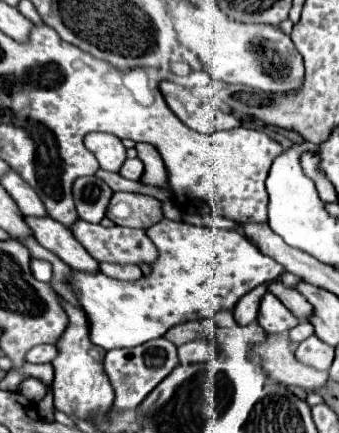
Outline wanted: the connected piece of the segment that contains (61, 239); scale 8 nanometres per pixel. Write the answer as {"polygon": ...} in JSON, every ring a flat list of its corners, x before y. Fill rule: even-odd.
{"polygon":[[25,217,25,223,33,231,33,237,57,257,61,257,71,269,97,271,99,263,85,251,85,247,73,237,73,233,51,217]]}

